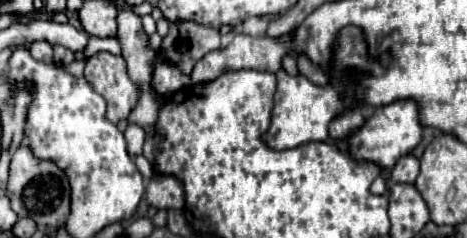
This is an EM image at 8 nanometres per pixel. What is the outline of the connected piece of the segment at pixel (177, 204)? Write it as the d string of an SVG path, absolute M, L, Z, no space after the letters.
M163 175L161 179L151 179L147 187L147 201L155 209L183 209L185 191L177 177Z

